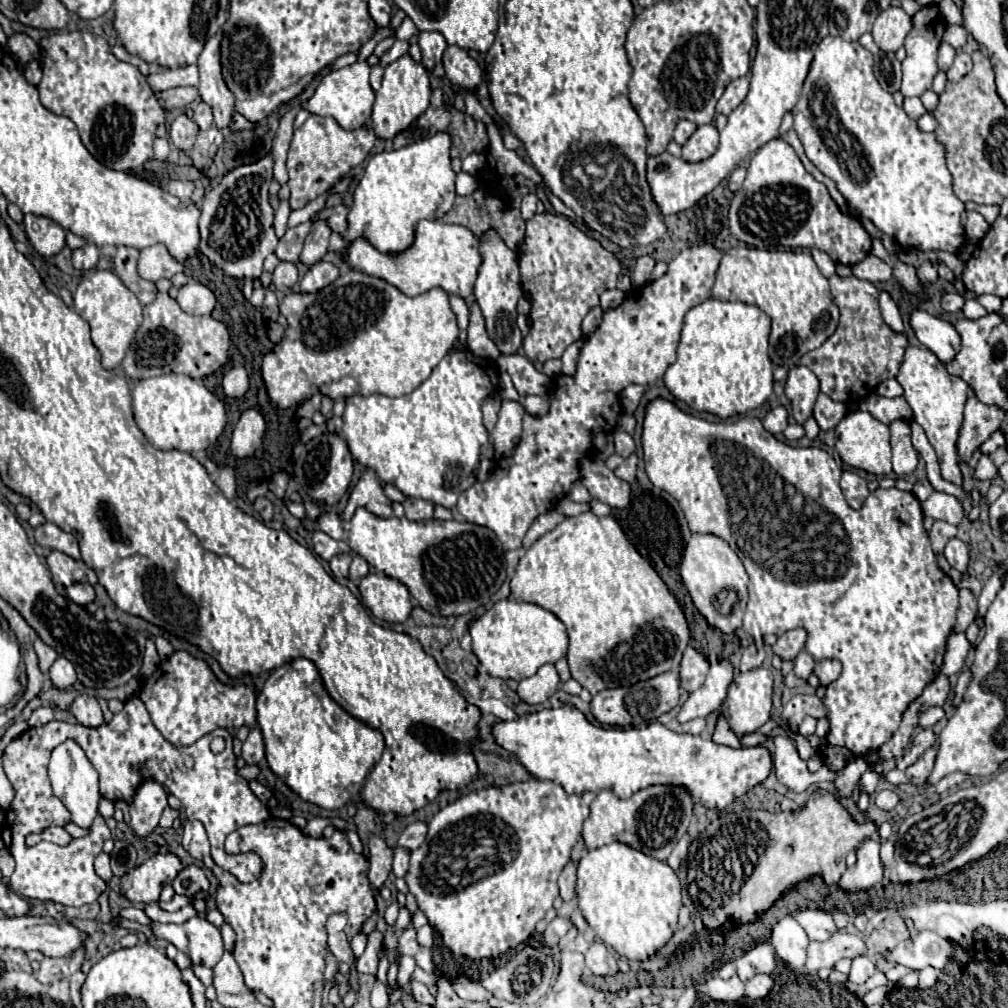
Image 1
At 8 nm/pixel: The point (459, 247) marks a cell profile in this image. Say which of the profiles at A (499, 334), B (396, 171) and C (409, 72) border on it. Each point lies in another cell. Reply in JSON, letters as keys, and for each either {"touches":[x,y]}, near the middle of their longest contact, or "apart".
{"A":{"touches":[479,265]},"B":{"touches":[400,250]},"C":"apart"}

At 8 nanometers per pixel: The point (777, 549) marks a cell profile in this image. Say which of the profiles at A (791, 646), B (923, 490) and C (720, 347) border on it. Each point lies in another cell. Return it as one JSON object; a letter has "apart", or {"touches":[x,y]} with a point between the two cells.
{"A":{"touches":[796,628]},"B":{"touches":[916,497]},"C":{"touches":[735,417]}}

